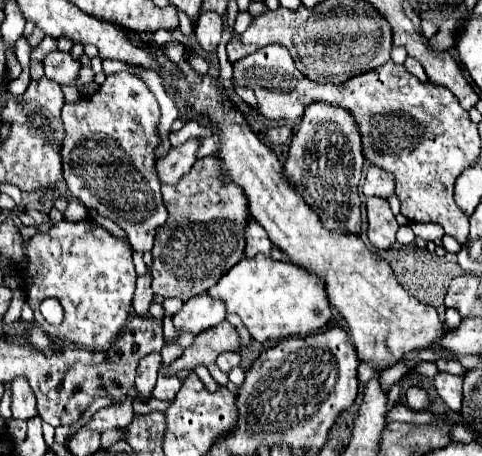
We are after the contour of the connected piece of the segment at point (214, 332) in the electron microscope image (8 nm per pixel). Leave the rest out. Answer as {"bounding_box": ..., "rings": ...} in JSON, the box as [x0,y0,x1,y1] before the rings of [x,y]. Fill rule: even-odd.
{"bounding_box":[160,322,240,376],"rings":[[[220,322],[214,328],[200,332],[194,340],[194,346],[184,350],[184,356],[174,360],[170,366],[160,366],[162,374],[174,376],[180,370],[194,370],[198,364],[212,364],[222,352],[238,352],[240,350],[240,336],[238,330],[230,322]]]}

